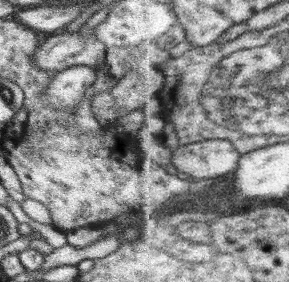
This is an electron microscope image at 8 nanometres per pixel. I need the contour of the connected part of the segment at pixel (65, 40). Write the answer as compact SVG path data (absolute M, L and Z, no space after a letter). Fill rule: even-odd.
M81 31L78 33L64 32L62 35L53 35L49 39L41 41L37 52L31 56L31 59L33 59L35 67L49 73L62 72L77 65L87 65L87 67L98 69L105 65L106 47L98 41L94 32L89 33L88 36Z

